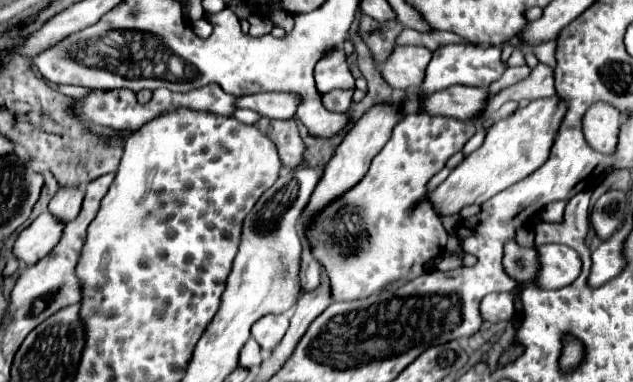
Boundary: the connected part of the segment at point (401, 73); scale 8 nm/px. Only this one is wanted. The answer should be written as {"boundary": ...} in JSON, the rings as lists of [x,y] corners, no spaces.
{"boundary":[[[395,46],[379,66],[381,76],[393,90],[417,90],[423,82],[431,52],[421,46]]]}

